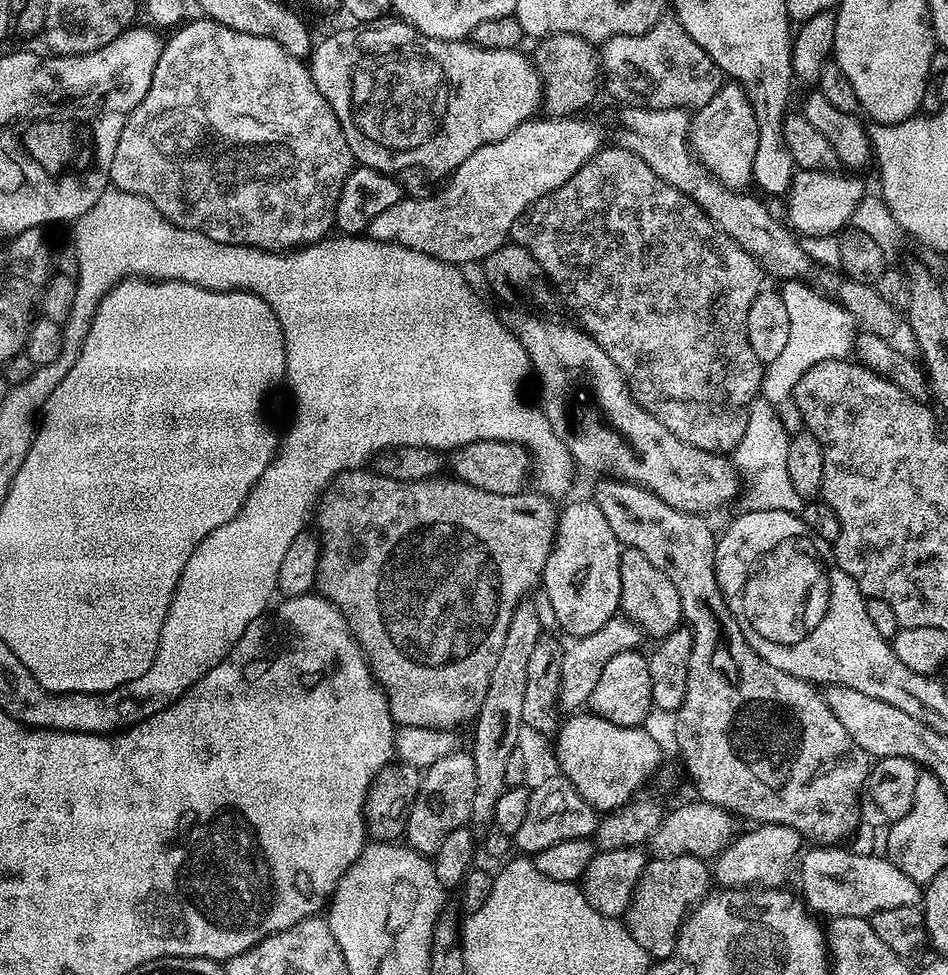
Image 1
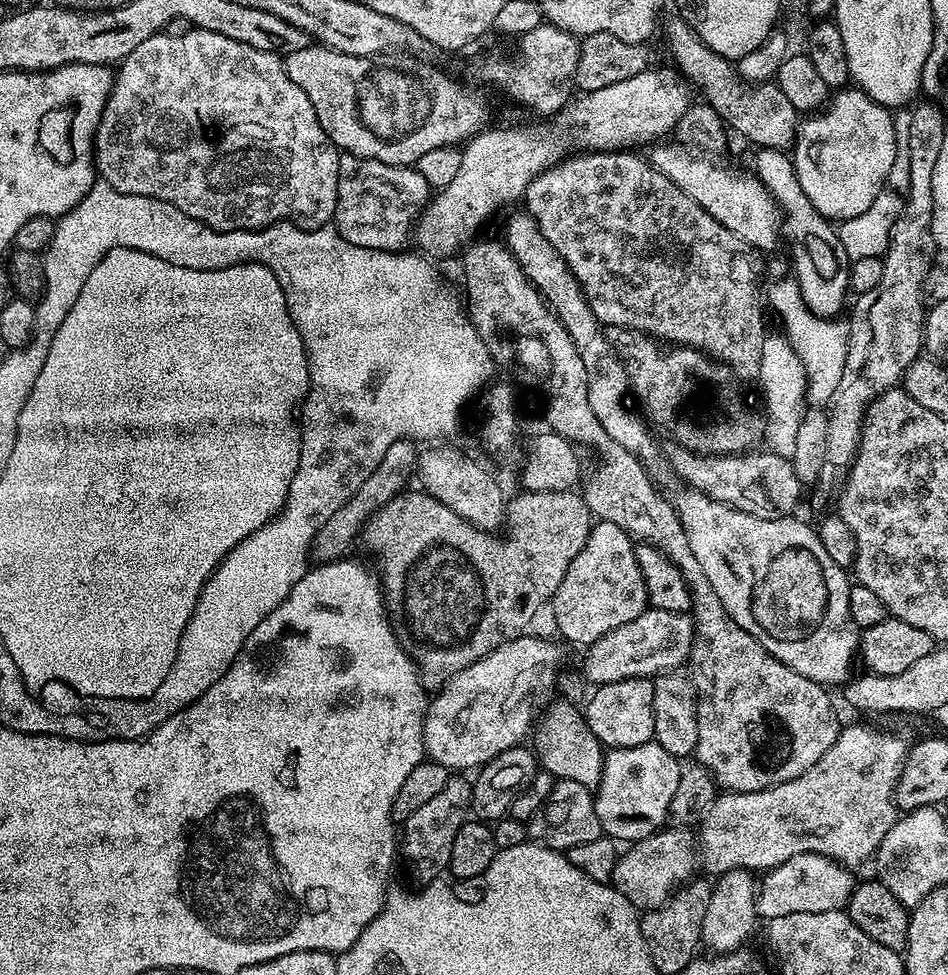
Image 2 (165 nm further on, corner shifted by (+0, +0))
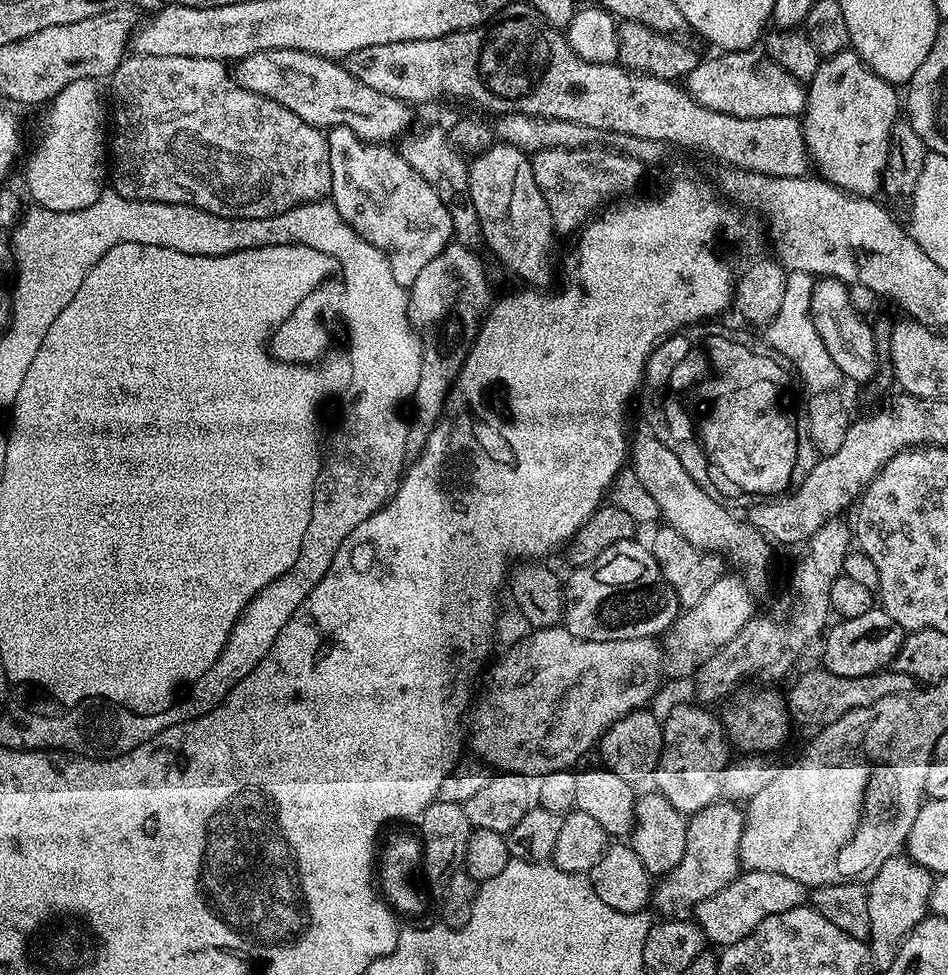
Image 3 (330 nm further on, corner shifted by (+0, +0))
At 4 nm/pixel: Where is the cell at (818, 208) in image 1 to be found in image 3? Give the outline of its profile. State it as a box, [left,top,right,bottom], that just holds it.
[802,51,902,198]

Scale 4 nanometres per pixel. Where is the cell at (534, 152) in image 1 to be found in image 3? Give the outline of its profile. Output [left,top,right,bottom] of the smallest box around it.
[686,50,806,118]

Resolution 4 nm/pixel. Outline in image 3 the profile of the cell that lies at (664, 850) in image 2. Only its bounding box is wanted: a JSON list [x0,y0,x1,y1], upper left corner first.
[654,802,744,914]

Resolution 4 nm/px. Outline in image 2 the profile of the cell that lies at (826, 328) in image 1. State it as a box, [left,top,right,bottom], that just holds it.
[766,276,848,407]

